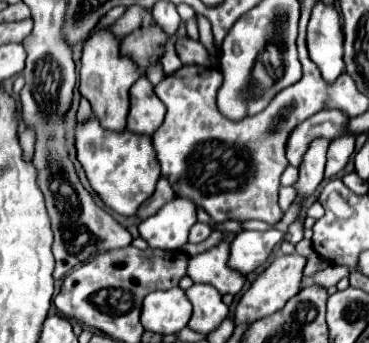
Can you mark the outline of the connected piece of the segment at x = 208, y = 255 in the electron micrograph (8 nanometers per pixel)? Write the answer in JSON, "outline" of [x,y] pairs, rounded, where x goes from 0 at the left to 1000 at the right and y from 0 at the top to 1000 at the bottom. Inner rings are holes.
{"outline":[[[604,676],[604,700],[588,717],[512,752],[507,799],[523,810],[523,822],[572,828],[599,857],[631,863],[659,840],[664,799],[648,799],[648,787],[626,787],[626,776],[615,776],[615,746],[631,700],[637,700],[631,676]]]}

